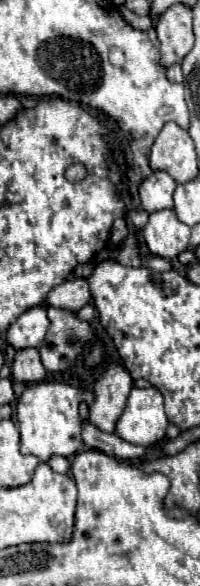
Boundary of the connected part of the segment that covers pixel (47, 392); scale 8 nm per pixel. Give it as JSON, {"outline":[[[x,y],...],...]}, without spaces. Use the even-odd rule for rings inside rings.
{"outline":[[[48,381],[48,383],[30,383],[24,393],[18,399],[16,405],[16,419],[20,427],[22,437],[22,453],[34,455],[40,461],[48,461],[54,455],[70,457],[82,447],[82,435],[80,435],[80,419],[78,419],[80,403],[91,404],[94,400],[93,390],[82,390],[60,383],[60,381]]]}

